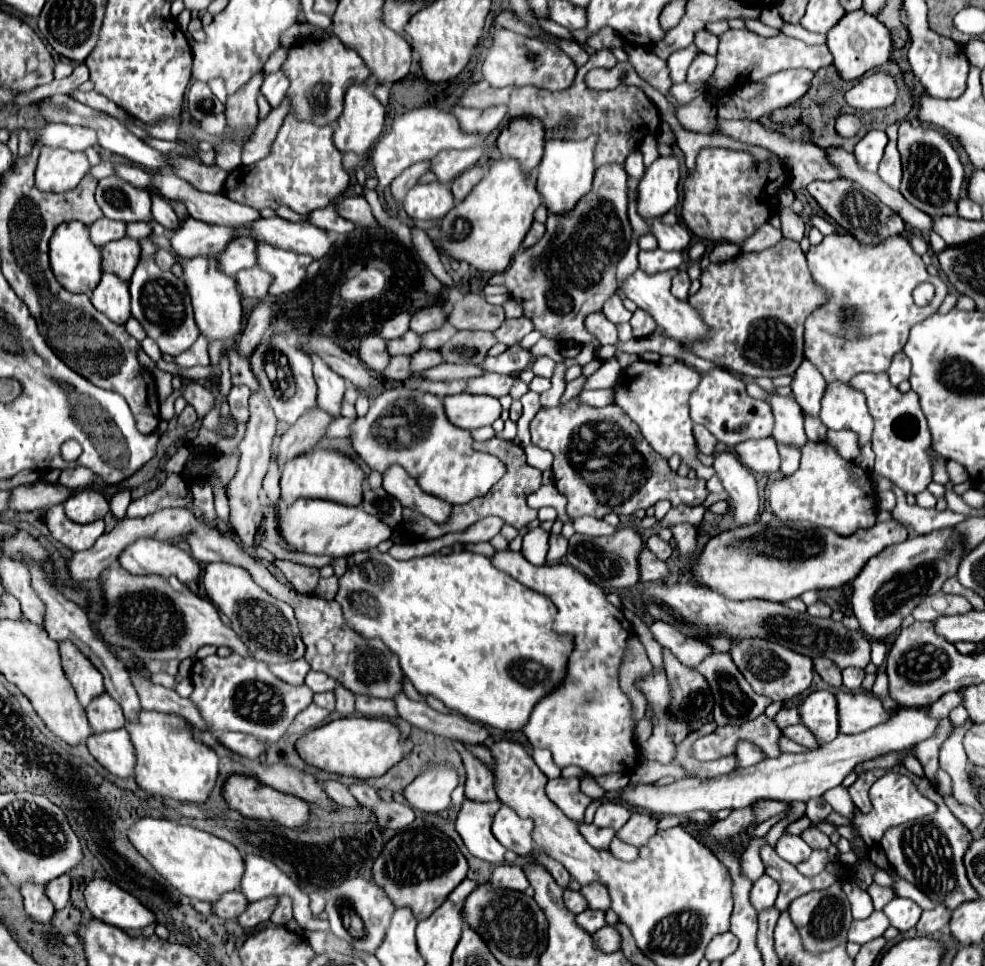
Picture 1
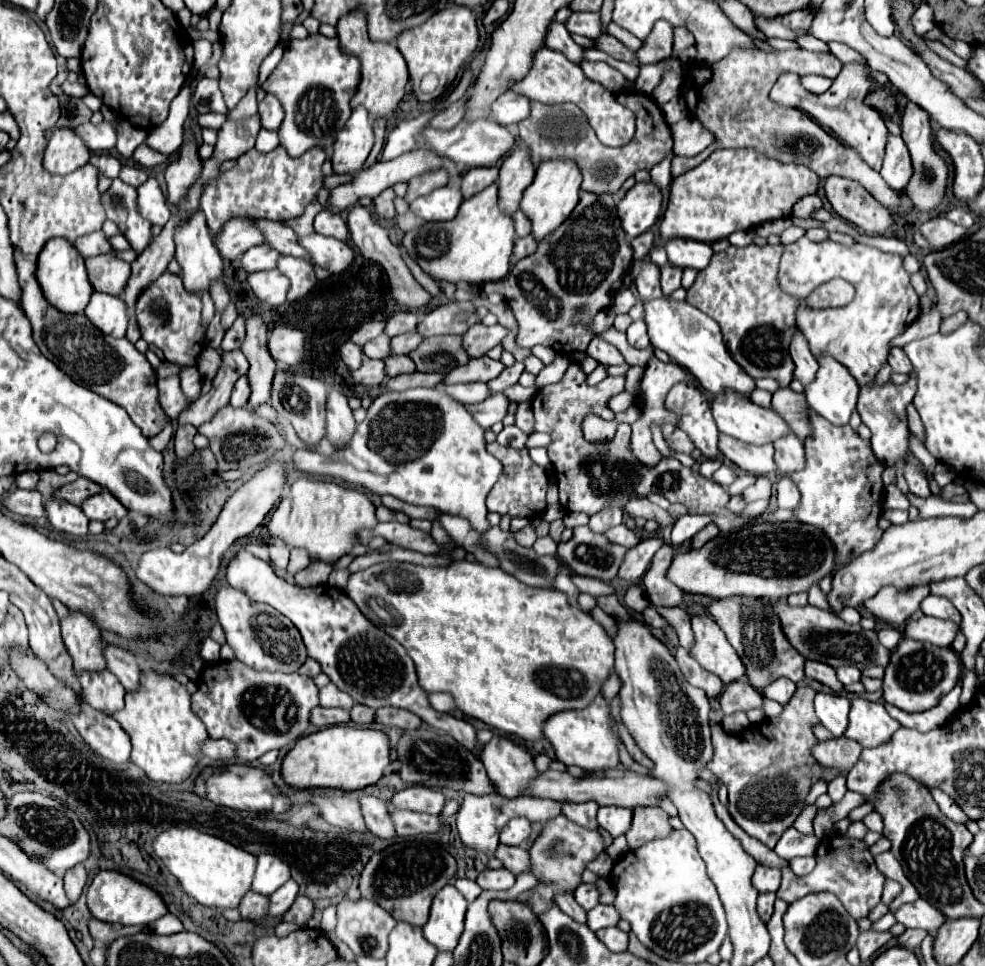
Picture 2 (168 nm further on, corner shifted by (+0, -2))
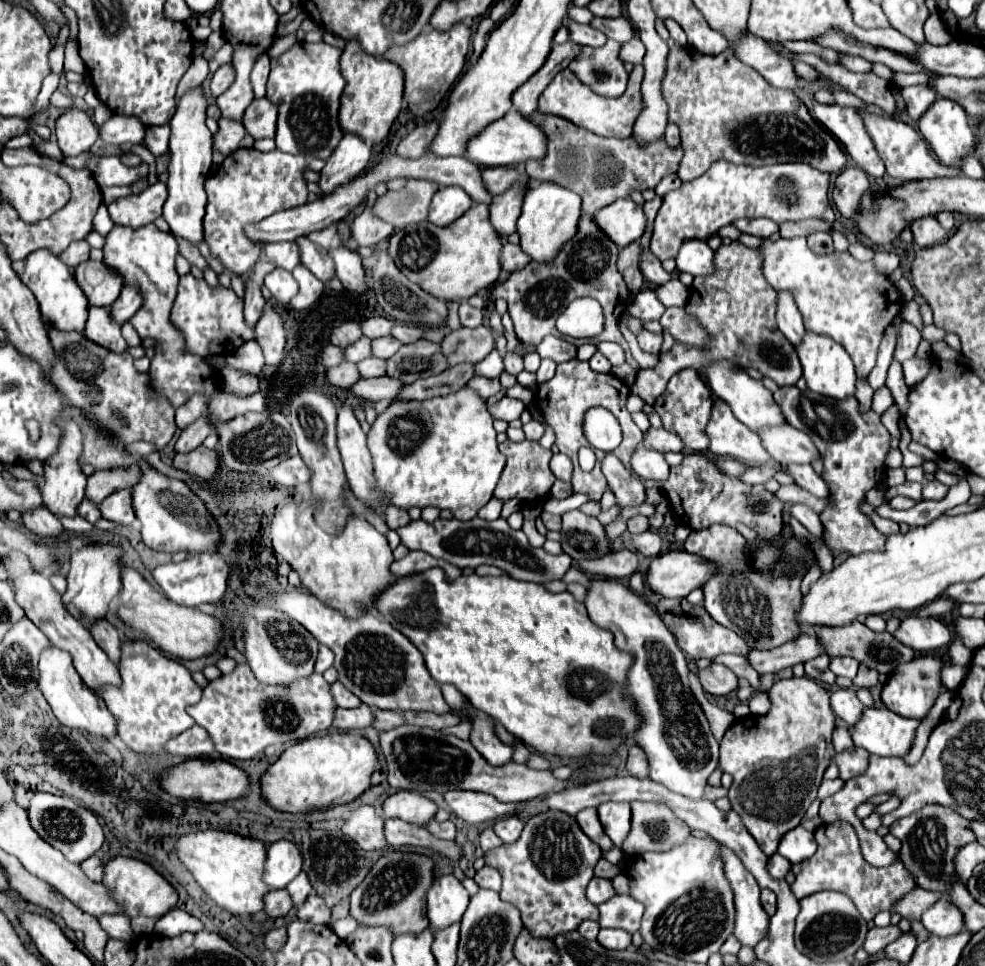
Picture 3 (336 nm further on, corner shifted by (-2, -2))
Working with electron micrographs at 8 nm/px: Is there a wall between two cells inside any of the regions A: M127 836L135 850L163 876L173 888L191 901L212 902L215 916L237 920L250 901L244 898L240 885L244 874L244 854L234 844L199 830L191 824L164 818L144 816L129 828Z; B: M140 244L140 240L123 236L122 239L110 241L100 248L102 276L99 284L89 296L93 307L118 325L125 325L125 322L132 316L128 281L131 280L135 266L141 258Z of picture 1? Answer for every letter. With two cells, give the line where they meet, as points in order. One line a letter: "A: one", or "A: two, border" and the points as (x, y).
A: two, border (239, 890), (235, 889), (224, 892), (212, 902)
B: two, border (102, 274), (104, 272), (114, 273), (127, 282)

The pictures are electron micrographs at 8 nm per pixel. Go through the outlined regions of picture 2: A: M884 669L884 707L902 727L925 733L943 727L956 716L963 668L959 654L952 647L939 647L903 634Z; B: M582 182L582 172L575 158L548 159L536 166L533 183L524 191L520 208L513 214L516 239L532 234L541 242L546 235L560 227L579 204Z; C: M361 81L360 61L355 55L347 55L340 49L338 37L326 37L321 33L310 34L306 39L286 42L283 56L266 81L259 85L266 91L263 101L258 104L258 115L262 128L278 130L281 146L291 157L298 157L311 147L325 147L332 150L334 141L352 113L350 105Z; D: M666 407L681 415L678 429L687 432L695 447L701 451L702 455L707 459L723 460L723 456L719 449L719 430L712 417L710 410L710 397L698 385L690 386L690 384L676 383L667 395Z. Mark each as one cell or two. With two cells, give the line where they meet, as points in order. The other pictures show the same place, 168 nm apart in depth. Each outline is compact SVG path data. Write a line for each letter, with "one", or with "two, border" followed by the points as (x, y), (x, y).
A: two, border (959, 683), (933, 706), (918, 712), (908, 712), (889, 702), (884, 703)
B: two, border (520, 208), (531, 223), (531, 233)
C: two, border (266, 93), (271, 92), (280, 102), (283, 109), (283, 117), (278, 129)
D: one

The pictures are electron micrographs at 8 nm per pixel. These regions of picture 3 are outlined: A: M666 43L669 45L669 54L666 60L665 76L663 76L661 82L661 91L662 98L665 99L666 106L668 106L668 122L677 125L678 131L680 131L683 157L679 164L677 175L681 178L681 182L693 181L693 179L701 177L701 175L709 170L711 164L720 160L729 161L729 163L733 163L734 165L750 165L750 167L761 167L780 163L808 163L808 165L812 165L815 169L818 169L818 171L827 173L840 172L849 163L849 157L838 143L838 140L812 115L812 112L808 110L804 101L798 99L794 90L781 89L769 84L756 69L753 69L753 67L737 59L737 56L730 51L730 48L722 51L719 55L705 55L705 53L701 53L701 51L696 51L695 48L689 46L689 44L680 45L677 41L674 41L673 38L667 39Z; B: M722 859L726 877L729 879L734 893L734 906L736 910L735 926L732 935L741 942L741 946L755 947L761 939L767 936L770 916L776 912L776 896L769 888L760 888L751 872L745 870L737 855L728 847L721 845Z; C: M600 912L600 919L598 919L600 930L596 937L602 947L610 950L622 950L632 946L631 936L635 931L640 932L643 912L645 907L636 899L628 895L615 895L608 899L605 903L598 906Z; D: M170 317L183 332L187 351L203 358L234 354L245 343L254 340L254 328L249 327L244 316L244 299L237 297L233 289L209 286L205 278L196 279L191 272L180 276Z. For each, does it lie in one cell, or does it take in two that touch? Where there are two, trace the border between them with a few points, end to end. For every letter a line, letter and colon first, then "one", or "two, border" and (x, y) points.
A: one
B: two, border (760, 888), (759, 900), (761, 906), (770, 915)
C: two, border (600, 928), (618, 927), (632, 933)
D: one

